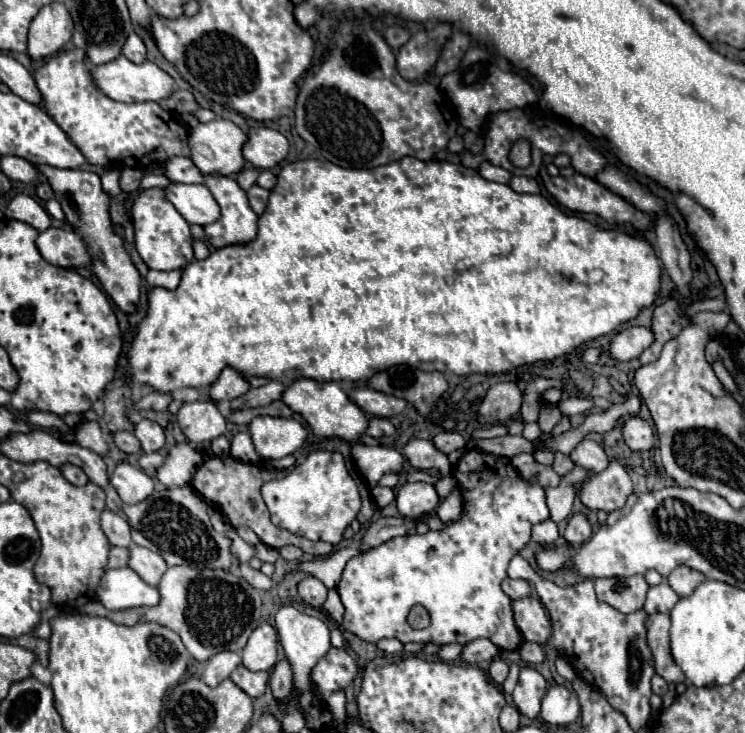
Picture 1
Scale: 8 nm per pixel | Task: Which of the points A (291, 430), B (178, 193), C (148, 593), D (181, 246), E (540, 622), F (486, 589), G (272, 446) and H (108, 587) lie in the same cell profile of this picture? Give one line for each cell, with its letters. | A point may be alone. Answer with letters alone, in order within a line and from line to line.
A G
B
C H
D
E
F

